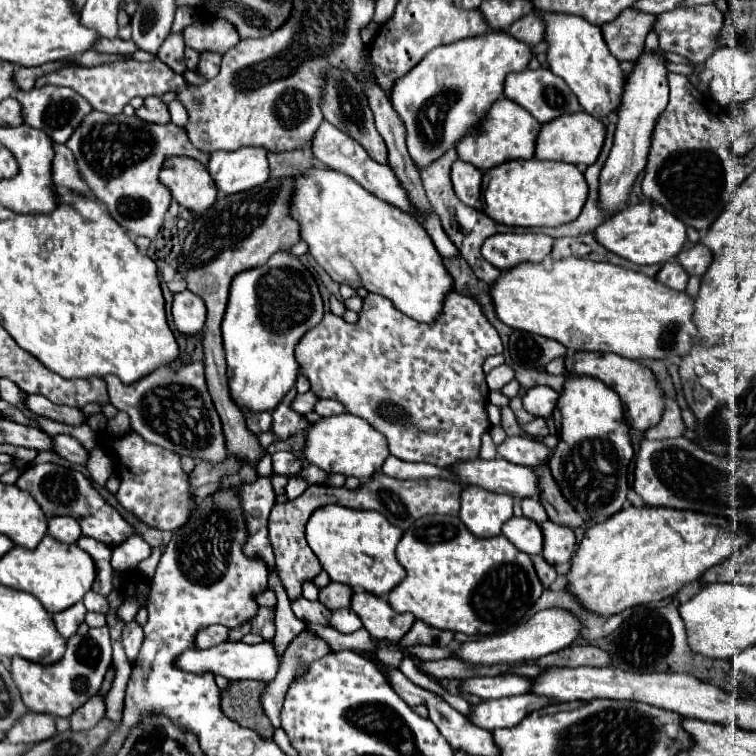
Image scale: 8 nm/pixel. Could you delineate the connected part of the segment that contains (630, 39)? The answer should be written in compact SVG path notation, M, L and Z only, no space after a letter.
M634 9L622 11L614 21L602 25L602 37L618 61L636 61L642 55L644 39L652 27L654 15Z

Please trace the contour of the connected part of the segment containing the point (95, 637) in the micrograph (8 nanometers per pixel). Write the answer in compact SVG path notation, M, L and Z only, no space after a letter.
M96 627L96 629L90 629L86 635L78 635L78 633L72 635L66 641L66 651L58 663L42 665L16 655L12 659L12 679L22 695L24 705L30 711L48 713L54 717L70 717L80 705L88 701L88 699L74 699L74 689L90 689L90 691L100 689L104 675L108 671L108 663L104 657L110 657L108 663L112 661L108 627Z

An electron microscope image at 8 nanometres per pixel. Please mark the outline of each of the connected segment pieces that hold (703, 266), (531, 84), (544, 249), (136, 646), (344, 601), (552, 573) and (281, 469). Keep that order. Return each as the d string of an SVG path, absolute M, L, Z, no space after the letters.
M694 245L694 247L690 247L690 249L686 249L686 251L682 251L678 257L676 257L676 261L686 269L686 273L688 275L702 275L706 269L708 269L708 265L710 265L710 261L712 261L712 253L704 247L704 245Z
M540 67L540 69L536 69L536 71L524 69L524 71L520 71L520 73L510 73L510 75L506 77L504 95L506 95L508 99L512 99L514 103L522 105L522 107L524 107L528 113L532 113L542 125L548 123L548 121L552 121L552 119L556 119L556 117L560 117L560 115L568 115L568 113L578 113L578 111L582 111L576 95L568 89L568 85L566 85L560 77L556 77L550 69L544 69L544 67Z
M496 233L484 241L482 255L496 269L504 271L520 261L544 261L552 245L554 239L542 233Z
M130 621L126 623L124 627L124 635L122 635L122 643L124 643L124 649L126 649L126 655L130 661L134 661L138 657L138 651L140 651L140 645L142 645L142 627L136 623L136 621Z
M328 583L326 587L320 589L320 603L332 611L350 607L350 599L352 599L352 589L344 583Z
M534 555L534 557L532 557L532 563L534 563L534 567L536 567L536 573L538 573L542 585L548 587L548 585L556 579L556 569L554 569L550 563L546 563L546 559L544 559L542 555Z
M274 453L272 455L272 471L274 473L278 473L278 475L298 473L300 469L302 469L300 461L292 453Z

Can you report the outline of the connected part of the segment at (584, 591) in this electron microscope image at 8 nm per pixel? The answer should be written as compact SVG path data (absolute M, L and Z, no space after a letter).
M666 507L622 509L584 533L580 553L576 549L572 557L566 587L578 605L600 617L666 599L750 541L746 533L736 535L728 525L710 525L710 519L704 513Z

